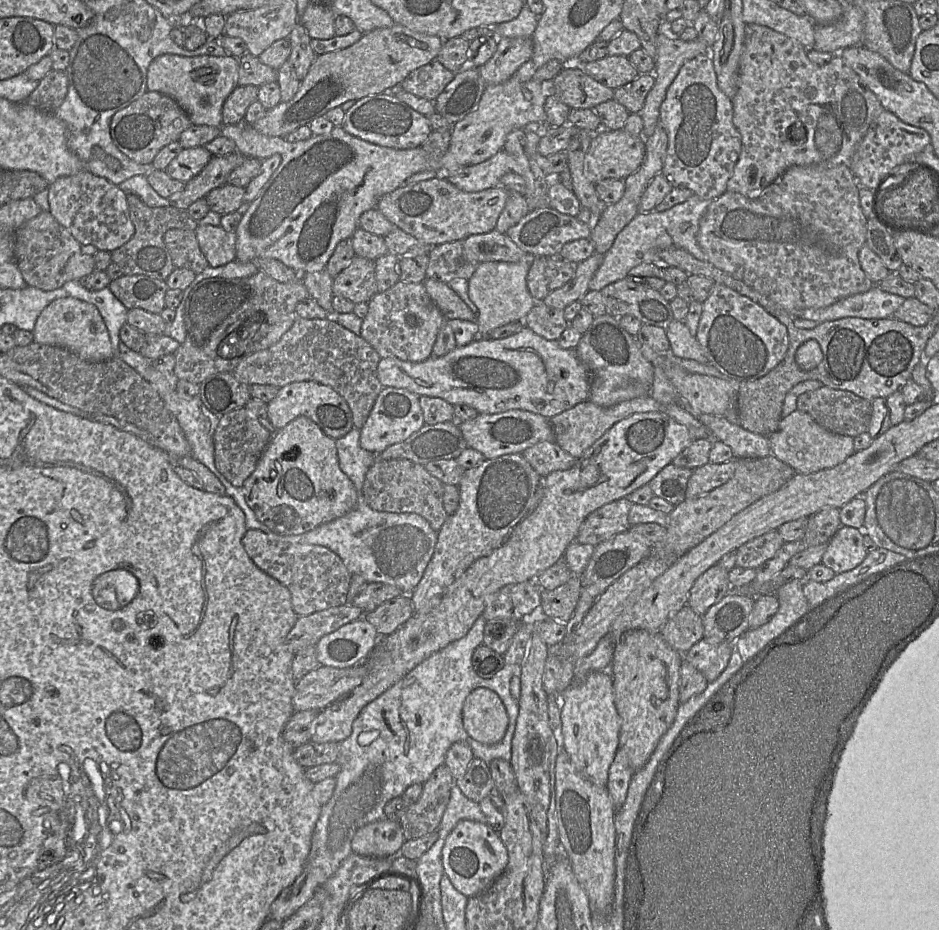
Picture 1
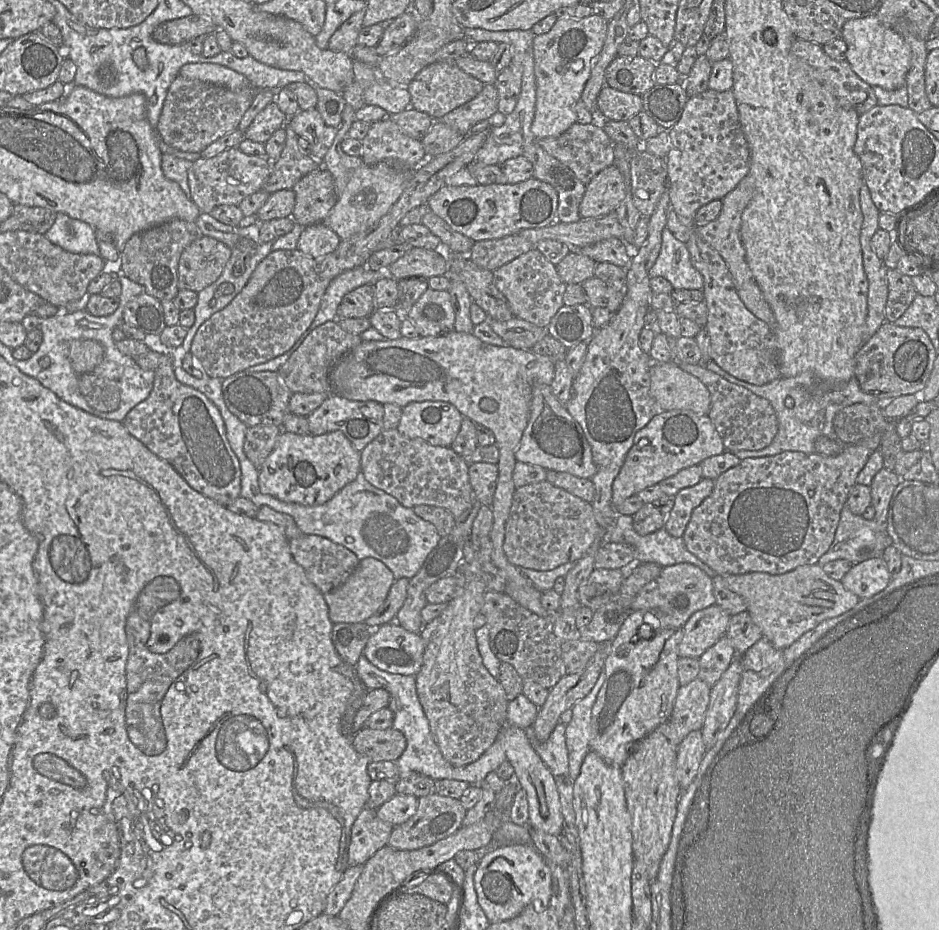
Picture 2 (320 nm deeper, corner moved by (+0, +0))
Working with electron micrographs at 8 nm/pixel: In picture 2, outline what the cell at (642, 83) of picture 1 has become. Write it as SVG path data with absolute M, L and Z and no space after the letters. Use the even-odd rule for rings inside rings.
M655 84L641 95L643 109L658 125L665 130L672 128L680 119L689 98L684 85Z

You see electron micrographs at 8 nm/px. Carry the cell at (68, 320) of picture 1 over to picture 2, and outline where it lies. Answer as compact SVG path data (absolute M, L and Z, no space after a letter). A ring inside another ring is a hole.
M73 340L68 345L68 357L73 370L79 374L91 373L104 359L104 348L95 340Z

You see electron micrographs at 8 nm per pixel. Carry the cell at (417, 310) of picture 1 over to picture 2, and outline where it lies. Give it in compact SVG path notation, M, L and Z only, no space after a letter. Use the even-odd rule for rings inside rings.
M429 287L406 316L413 321L421 337L438 337L454 331L455 312L447 290L433 290Z

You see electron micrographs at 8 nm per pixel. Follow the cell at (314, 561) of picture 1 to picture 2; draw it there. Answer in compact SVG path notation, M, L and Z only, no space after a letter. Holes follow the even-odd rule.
M319 535L290 539L289 547L296 563L323 594L345 583L360 562L349 549Z

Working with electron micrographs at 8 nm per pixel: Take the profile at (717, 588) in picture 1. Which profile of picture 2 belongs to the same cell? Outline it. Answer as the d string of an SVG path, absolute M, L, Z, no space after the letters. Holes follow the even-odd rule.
M714 604L693 613L683 626L679 657L699 658L726 634L730 615Z

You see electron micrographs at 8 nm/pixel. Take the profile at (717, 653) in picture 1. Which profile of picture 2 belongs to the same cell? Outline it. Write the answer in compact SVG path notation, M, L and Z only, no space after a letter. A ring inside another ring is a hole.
M699 677L684 686L680 685L666 731L673 746L677 747L690 732L702 729L710 689Z

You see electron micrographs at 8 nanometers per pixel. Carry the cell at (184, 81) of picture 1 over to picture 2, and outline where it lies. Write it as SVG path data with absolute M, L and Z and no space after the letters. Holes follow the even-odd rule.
M187 63L181 67L178 76L220 85L231 90L250 86L248 79L241 73L214 63Z

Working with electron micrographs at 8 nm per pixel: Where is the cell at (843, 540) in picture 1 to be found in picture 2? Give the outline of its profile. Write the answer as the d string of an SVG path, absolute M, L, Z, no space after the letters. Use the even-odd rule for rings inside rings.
M876 557L853 564L840 582L859 598L866 598L884 590L890 579L885 562Z

